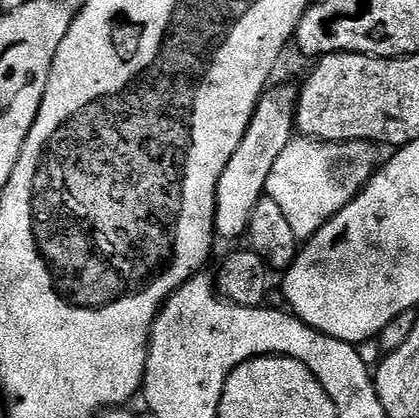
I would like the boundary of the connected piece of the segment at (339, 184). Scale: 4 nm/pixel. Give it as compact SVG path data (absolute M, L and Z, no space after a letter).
M292 138L269 173L266 198L277 201L293 233L306 241L363 190L373 174L372 148L366 143L320 143L318 139Z

